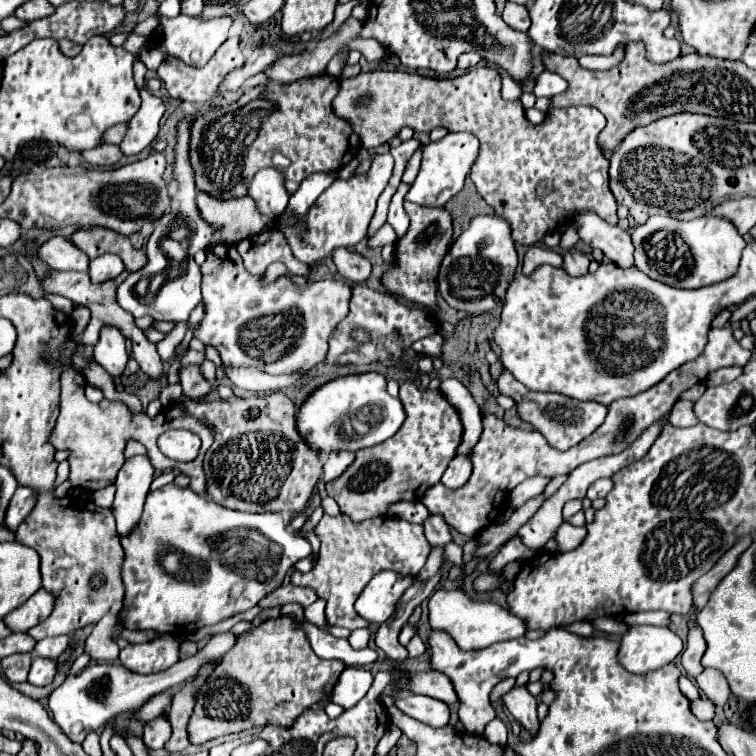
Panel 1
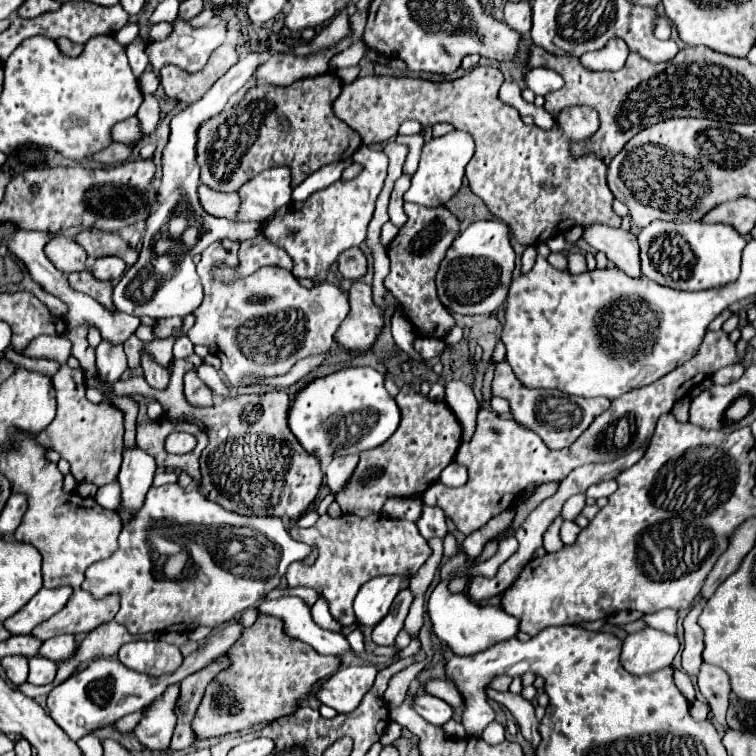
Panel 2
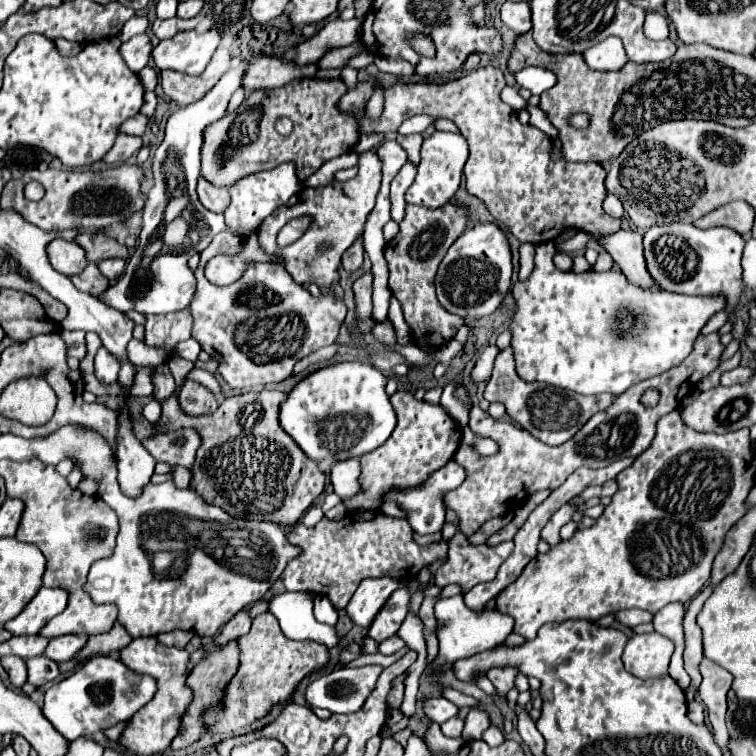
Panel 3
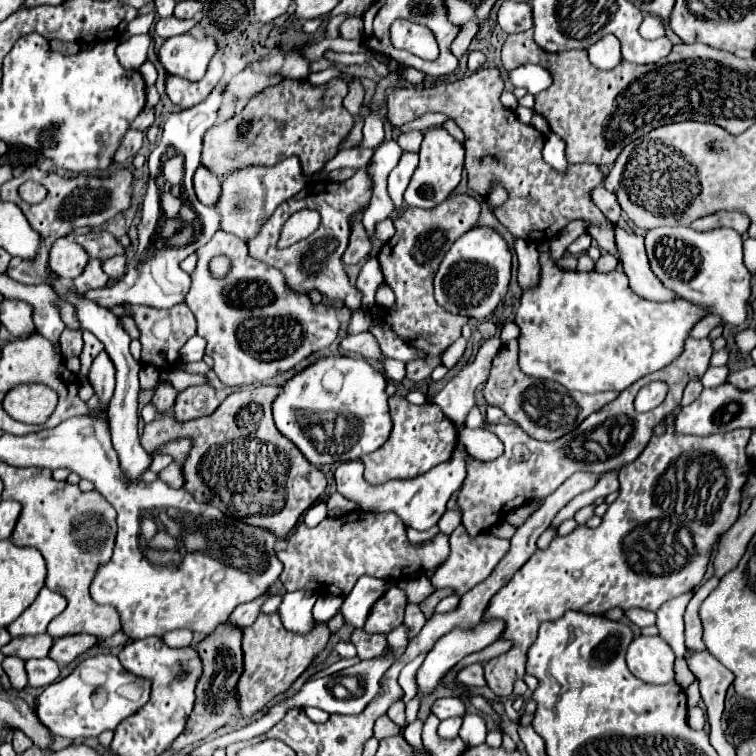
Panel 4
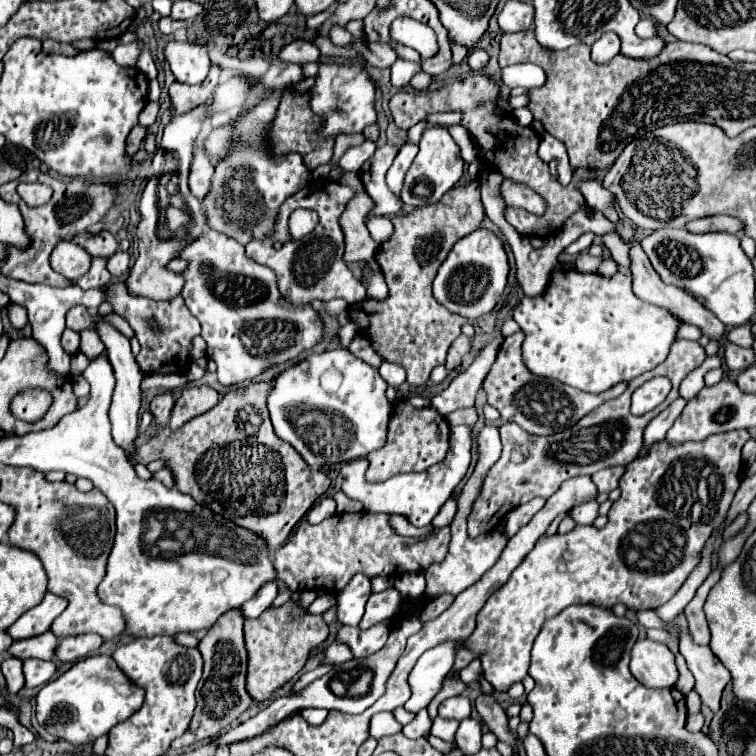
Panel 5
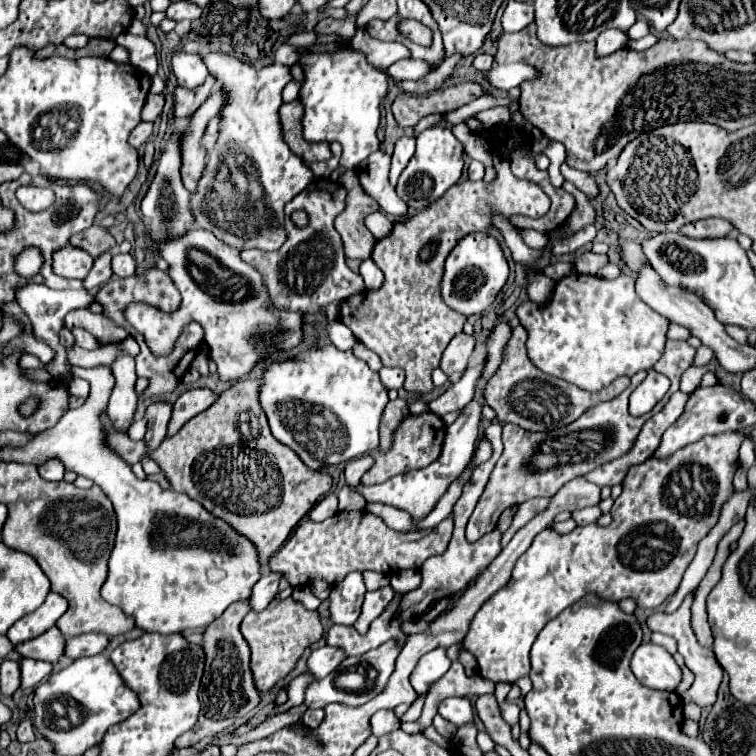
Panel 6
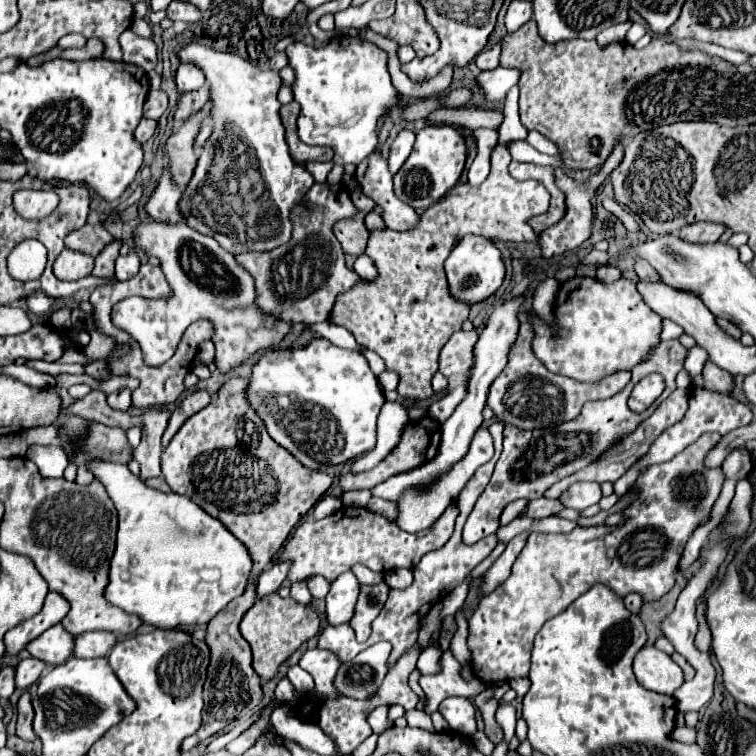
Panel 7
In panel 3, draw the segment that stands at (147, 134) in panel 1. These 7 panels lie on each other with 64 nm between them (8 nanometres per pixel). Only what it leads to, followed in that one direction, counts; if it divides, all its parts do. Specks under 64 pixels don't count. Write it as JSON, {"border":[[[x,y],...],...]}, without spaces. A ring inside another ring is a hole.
{"border":[[[146,92],[146,94],[144,94],[144,104],[142,104],[140,114],[144,114],[144,116],[148,118],[148,122],[152,122],[154,110],[156,110],[156,94],[154,94],[154,92]]]}

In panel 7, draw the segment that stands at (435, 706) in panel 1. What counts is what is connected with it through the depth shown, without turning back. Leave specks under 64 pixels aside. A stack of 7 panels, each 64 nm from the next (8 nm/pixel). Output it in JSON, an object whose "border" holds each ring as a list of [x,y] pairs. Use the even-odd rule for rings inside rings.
{"border":[[[450,696],[440,704],[440,714],[446,718],[450,728],[460,734],[472,736],[476,732],[476,708],[468,698]]]}

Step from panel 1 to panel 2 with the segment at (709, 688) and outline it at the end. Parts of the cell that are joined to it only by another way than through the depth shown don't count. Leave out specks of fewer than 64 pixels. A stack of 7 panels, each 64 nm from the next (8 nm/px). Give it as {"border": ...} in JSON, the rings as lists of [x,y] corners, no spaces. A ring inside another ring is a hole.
{"border":[[[702,664],[700,674],[698,674],[698,688],[708,700],[712,708],[712,716],[724,726],[726,726],[726,710],[728,710],[728,696],[730,696],[730,678],[728,674],[712,664]]]}

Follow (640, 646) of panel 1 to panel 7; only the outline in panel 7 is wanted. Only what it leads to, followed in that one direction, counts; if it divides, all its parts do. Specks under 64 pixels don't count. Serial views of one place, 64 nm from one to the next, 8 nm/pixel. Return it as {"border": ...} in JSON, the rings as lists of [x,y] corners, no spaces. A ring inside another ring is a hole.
{"border":[[[656,646],[640,648],[632,668],[638,682],[658,694],[672,696],[674,690],[678,690],[684,682],[680,666],[674,664],[674,660]]]}

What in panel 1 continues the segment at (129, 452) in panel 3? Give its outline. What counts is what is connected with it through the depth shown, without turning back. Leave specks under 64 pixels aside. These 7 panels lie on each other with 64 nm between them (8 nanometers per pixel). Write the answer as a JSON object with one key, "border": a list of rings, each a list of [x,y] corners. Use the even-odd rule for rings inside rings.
{"border":[[[134,456],[124,462],[114,482],[116,496],[112,514],[116,518],[116,530],[120,536],[128,536],[142,516],[142,506],[152,484],[154,468],[148,456]]]}

